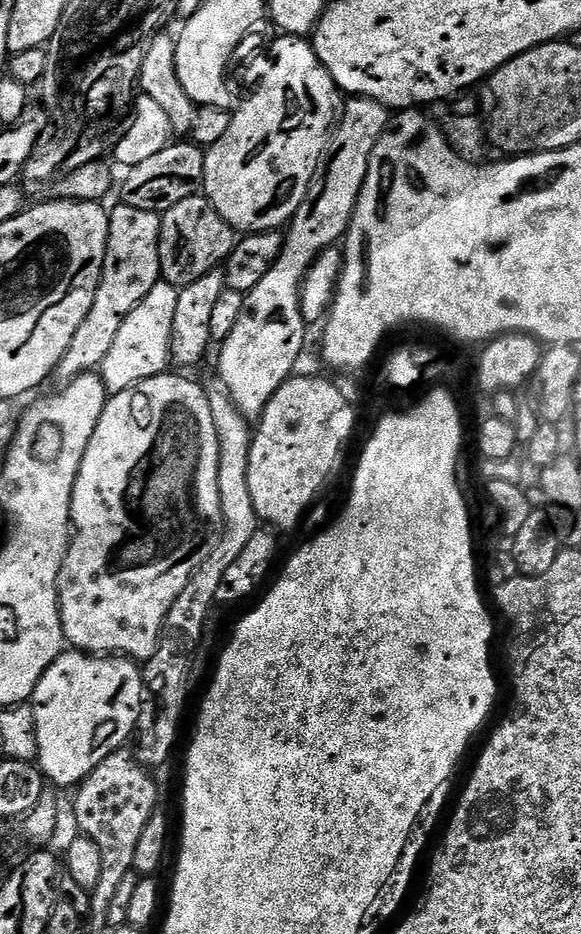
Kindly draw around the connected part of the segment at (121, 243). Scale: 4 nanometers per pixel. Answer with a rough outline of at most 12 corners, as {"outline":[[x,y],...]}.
{"outline":[[117,203],[90,314],[55,379],[95,373],[161,283],[161,213]]}

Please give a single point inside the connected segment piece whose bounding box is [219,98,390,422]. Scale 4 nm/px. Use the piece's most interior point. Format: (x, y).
(261, 354)

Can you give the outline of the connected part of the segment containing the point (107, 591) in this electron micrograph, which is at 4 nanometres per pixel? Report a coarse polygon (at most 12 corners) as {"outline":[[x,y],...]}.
{"outline":[[208,393],[109,395],[72,491],[64,639],[151,660],[224,527]]}

